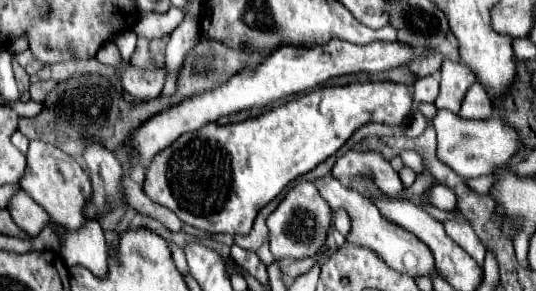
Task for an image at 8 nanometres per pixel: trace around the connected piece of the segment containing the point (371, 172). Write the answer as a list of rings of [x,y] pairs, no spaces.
[[[348,150],[342,158],[338,158],[338,162],[332,168],[334,178],[366,176],[366,174],[374,180],[374,184],[382,192],[390,196],[398,196],[404,190],[398,172],[376,150],[366,150],[366,152]]]

